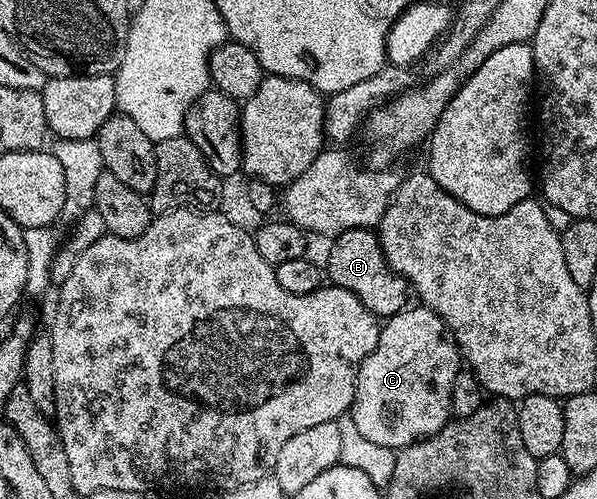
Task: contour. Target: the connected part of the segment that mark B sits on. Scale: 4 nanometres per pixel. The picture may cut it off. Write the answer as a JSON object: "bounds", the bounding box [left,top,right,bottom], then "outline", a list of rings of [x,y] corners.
{"bounds":[327,228,407,318],"outline":[[[367,228],[347,230],[343,234],[332,237],[329,248],[329,272],[327,268],[327,280],[330,285],[347,290],[367,306],[367,310],[378,318],[388,318],[395,315],[406,307],[405,292],[407,293],[406,281],[402,280],[385,261],[385,255],[381,253],[381,242],[377,239],[376,231]]]}

